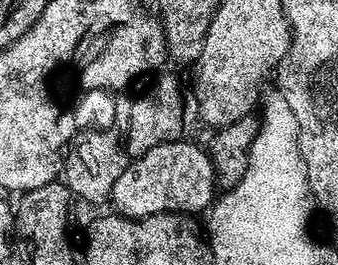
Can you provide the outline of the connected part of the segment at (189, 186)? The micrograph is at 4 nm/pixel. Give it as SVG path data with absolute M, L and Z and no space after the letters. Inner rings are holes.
M187 139L169 141L160 147L152 147L143 157L133 158L127 164L124 175L116 181L116 187L112 189L112 205L123 217L151 217L157 213L185 213L198 215L198 212L209 210L216 200L216 170L209 152L198 145L193 145Z

